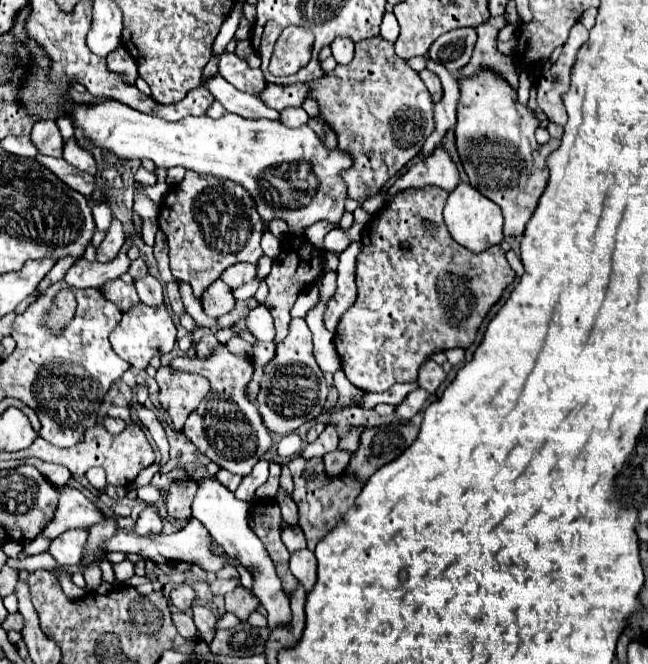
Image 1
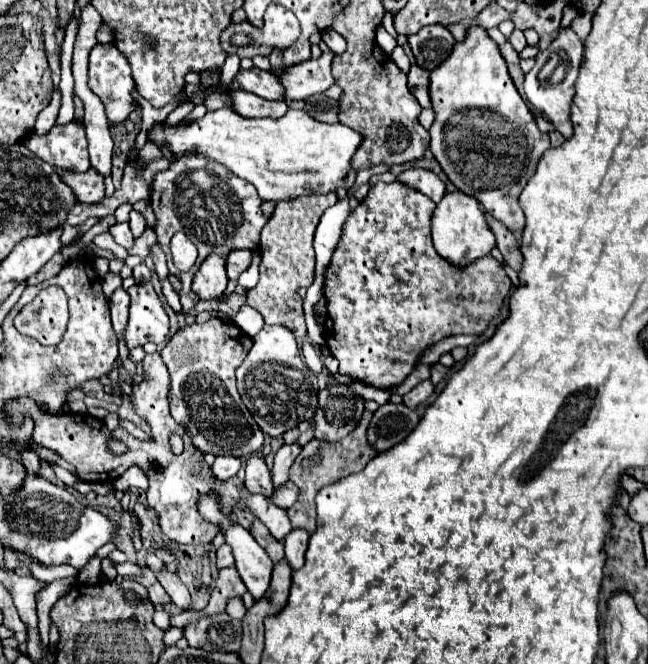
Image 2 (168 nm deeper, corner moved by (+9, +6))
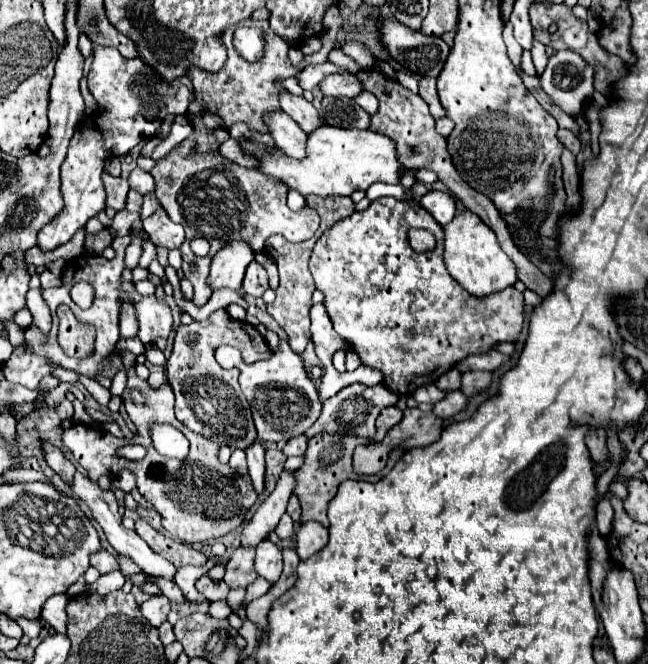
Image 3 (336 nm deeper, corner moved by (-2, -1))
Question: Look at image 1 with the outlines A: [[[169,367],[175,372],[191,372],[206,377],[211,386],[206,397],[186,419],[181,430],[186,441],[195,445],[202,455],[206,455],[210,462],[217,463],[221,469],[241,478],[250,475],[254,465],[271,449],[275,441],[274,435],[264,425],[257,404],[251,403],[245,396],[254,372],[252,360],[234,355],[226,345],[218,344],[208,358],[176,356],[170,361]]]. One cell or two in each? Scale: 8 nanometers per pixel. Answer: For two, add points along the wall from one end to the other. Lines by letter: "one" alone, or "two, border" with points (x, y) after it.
A: one

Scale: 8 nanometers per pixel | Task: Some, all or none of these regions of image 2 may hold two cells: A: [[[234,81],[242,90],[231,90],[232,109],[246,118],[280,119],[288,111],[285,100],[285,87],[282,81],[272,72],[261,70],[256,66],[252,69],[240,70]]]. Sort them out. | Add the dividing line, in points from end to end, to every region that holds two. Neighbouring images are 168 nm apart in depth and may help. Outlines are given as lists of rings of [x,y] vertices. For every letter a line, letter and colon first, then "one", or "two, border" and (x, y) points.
A: two, border (242, 90), (247, 90), (268, 100), (284, 100)

